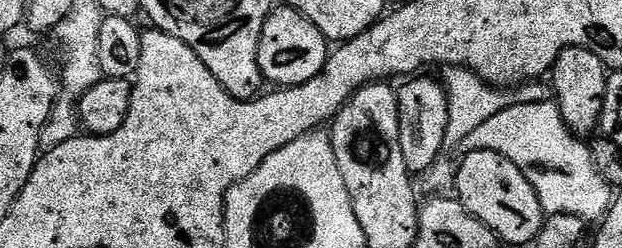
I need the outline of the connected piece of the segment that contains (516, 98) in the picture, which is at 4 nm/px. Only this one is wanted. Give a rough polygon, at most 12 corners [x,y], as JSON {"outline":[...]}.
{"outline":[[447,66],[447,132],[440,156],[416,183],[423,198],[456,189],[461,160],[449,152],[515,105],[550,103],[543,80],[494,88]]}

